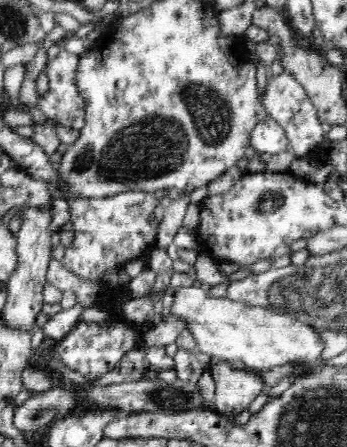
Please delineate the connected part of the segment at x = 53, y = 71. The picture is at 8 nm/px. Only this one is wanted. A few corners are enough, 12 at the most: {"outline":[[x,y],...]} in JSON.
{"outline":[[61,49],[46,65],[50,90],[37,111],[80,132],[85,102],[78,55]]}

